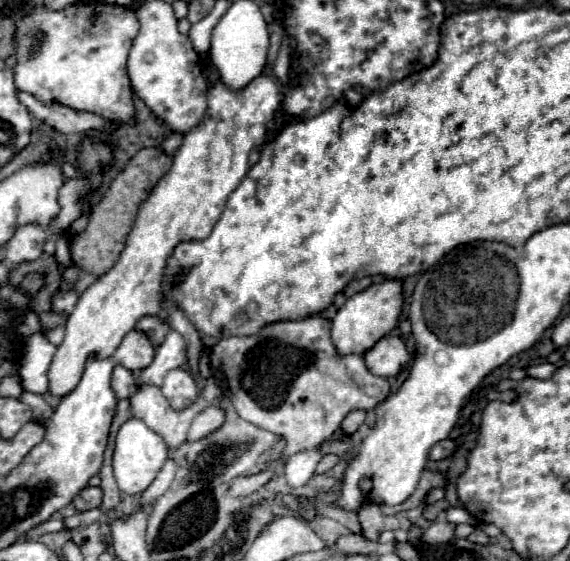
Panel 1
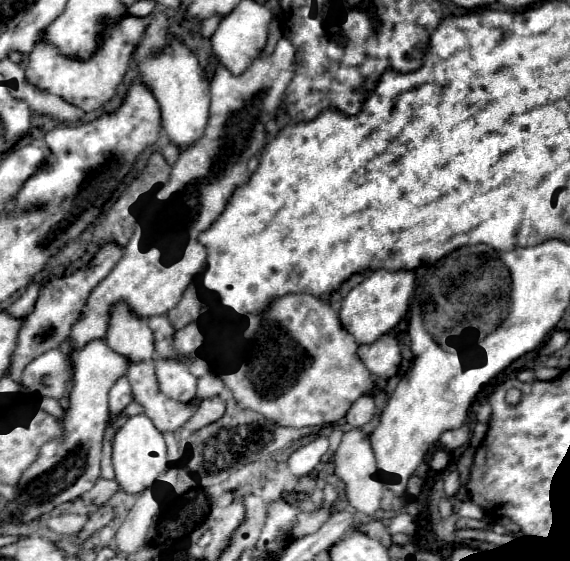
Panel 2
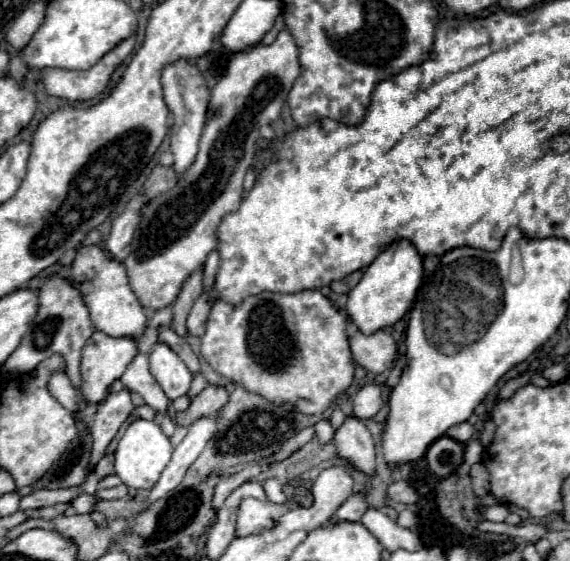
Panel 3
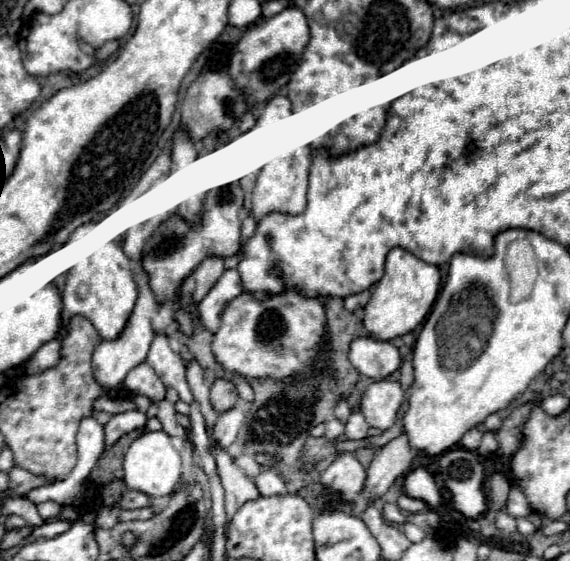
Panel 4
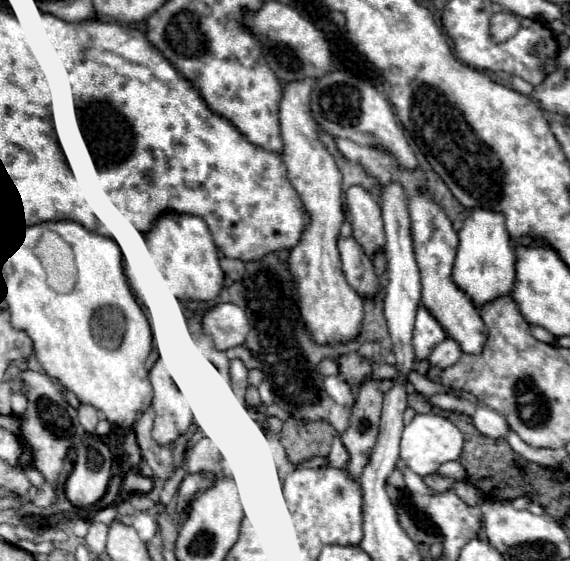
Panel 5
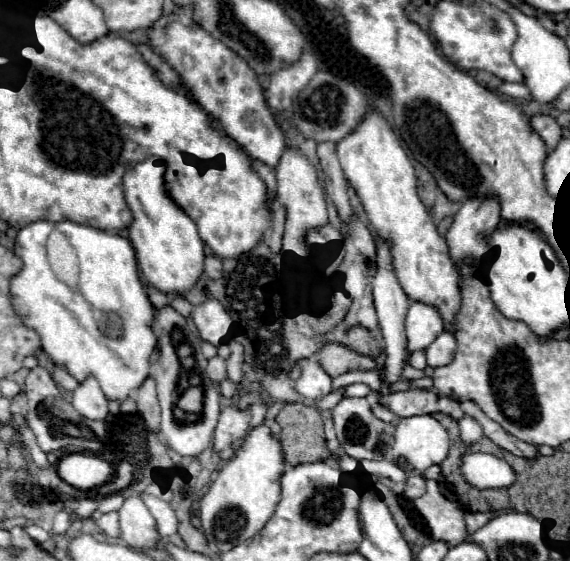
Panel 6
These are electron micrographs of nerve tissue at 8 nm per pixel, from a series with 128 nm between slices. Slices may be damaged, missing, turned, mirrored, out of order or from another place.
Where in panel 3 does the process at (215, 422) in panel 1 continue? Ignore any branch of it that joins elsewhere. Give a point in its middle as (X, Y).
(215, 398)

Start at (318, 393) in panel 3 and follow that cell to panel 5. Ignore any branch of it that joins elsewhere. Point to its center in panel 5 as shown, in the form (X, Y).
(332, 311)

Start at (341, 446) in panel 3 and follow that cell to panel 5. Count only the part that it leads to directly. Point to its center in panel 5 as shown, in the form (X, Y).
(238, 374)

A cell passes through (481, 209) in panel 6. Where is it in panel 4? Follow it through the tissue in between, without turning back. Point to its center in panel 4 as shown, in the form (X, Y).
(102, 286)

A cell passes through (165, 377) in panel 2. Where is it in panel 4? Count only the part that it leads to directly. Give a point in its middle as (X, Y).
(169, 365)

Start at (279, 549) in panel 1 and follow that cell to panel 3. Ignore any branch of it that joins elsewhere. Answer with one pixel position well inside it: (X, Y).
(273, 487)

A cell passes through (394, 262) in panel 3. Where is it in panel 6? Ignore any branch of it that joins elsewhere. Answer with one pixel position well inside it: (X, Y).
(167, 248)

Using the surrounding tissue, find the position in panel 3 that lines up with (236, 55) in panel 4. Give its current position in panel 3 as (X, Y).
(241, 64)

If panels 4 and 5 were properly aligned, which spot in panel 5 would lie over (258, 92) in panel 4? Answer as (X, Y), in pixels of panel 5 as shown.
(316, 98)

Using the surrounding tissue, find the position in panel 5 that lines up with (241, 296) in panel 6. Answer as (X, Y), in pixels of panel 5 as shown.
(257, 289)

